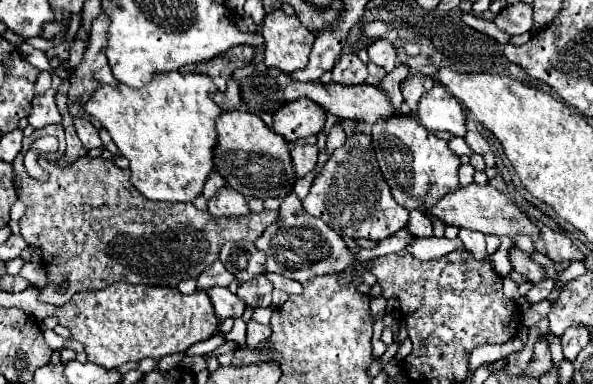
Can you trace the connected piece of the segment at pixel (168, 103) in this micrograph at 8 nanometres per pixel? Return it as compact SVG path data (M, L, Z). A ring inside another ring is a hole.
M164 72L158 74L144 88L130 88L120 84L118 88L104 86L94 92L84 110L98 118L112 136L120 154L128 158L134 188L150 200L162 202L184 202L190 204L204 190L204 182L214 170L214 146L216 146L216 118L222 114L220 106L214 104L210 92L218 92L212 78L202 74L180 74Z

